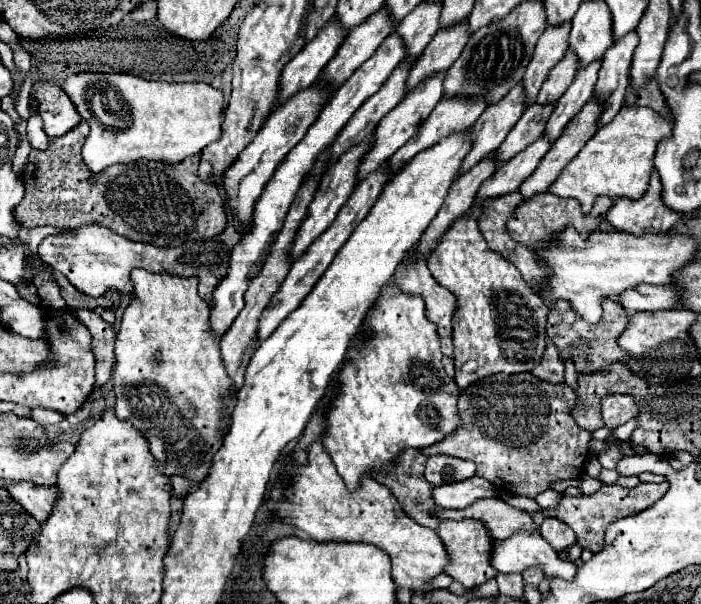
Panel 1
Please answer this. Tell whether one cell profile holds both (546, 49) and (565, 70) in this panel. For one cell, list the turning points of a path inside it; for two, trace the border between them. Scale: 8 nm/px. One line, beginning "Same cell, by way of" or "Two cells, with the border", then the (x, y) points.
Two cells, with the border (535, 103), (539, 90), (545, 78), (547, 78), (547, 74), (549, 74), (551, 68), (554, 68), (566, 56), (569, 49)

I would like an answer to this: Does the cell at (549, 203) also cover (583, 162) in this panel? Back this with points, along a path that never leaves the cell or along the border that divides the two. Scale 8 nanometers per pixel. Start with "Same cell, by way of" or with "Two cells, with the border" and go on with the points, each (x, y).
Two cells, with the border (548, 191), (561, 198), (574, 198), (578, 200), (581, 210), (585, 214), (589, 214), (594, 201), (599, 196), (608, 196), (614, 199)

